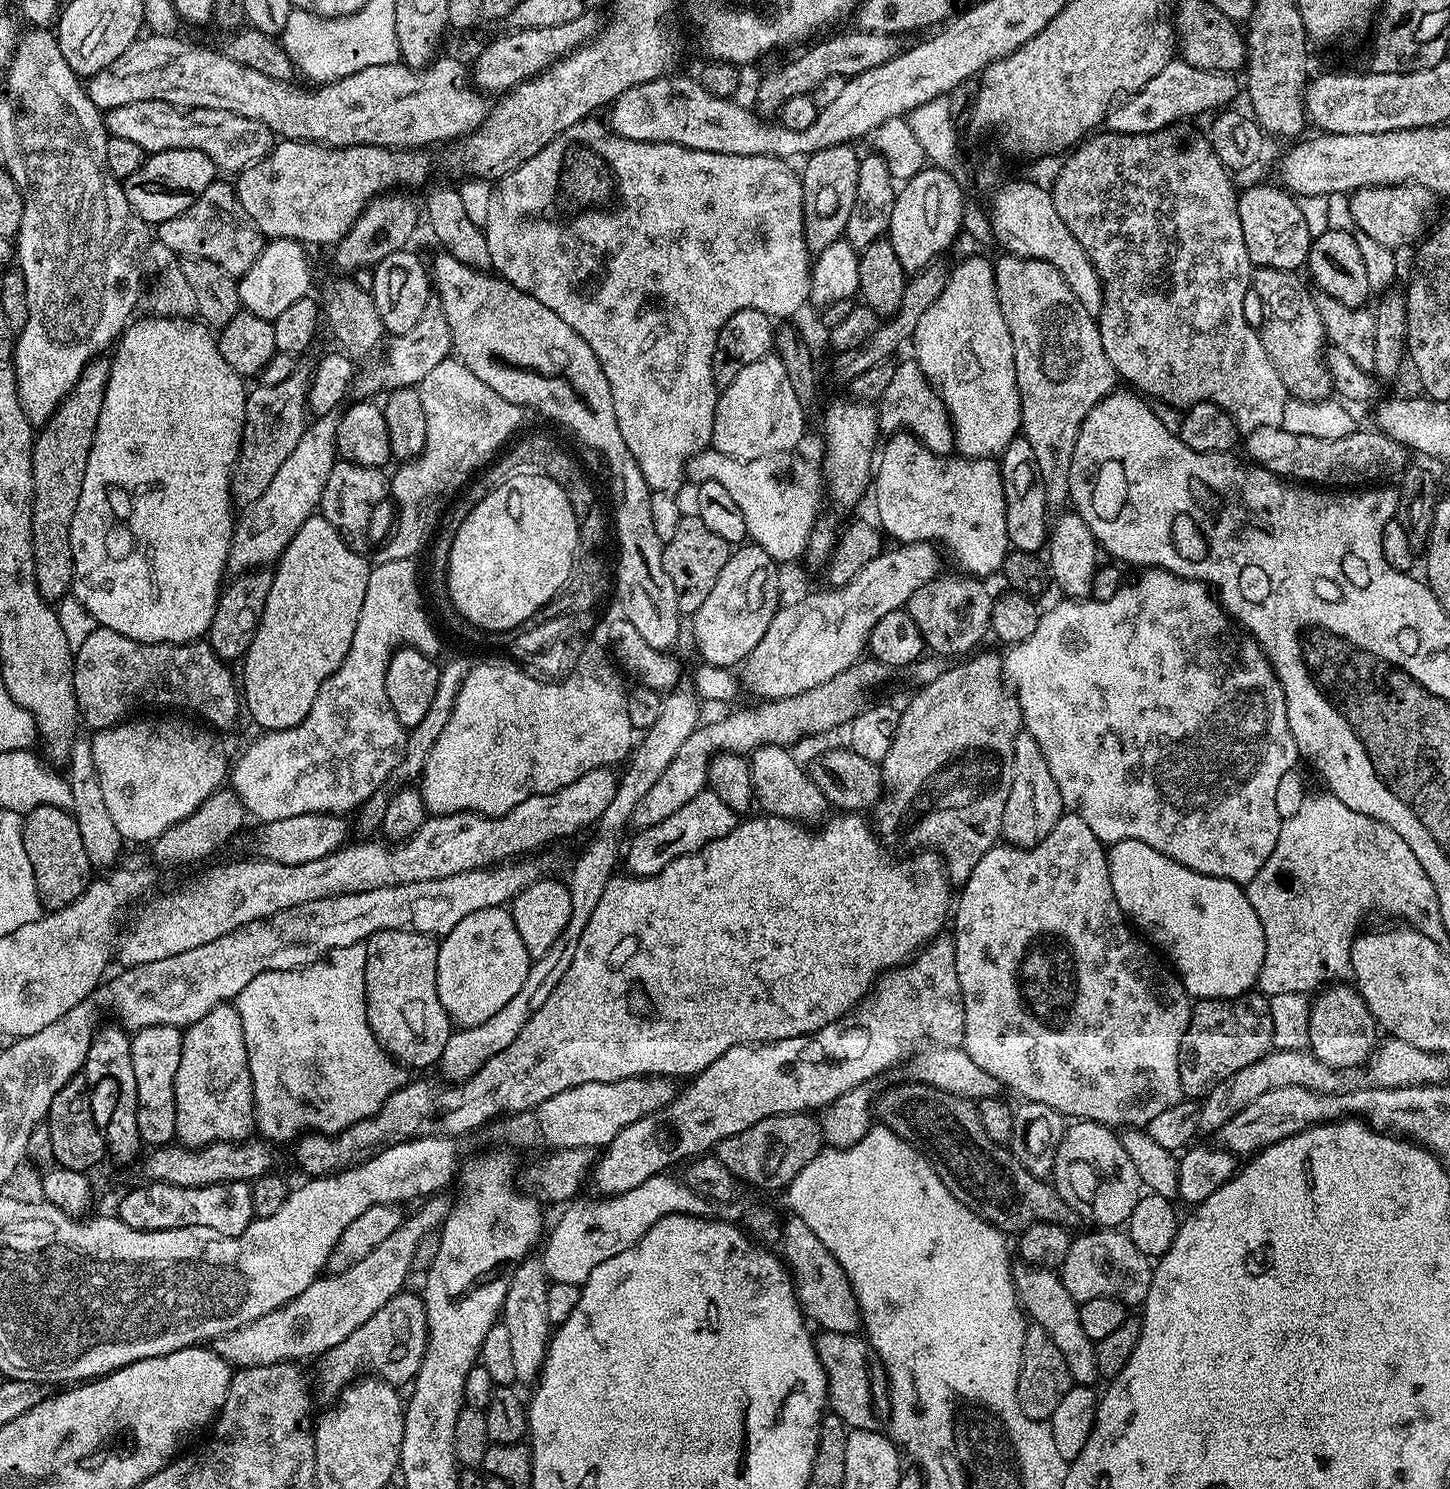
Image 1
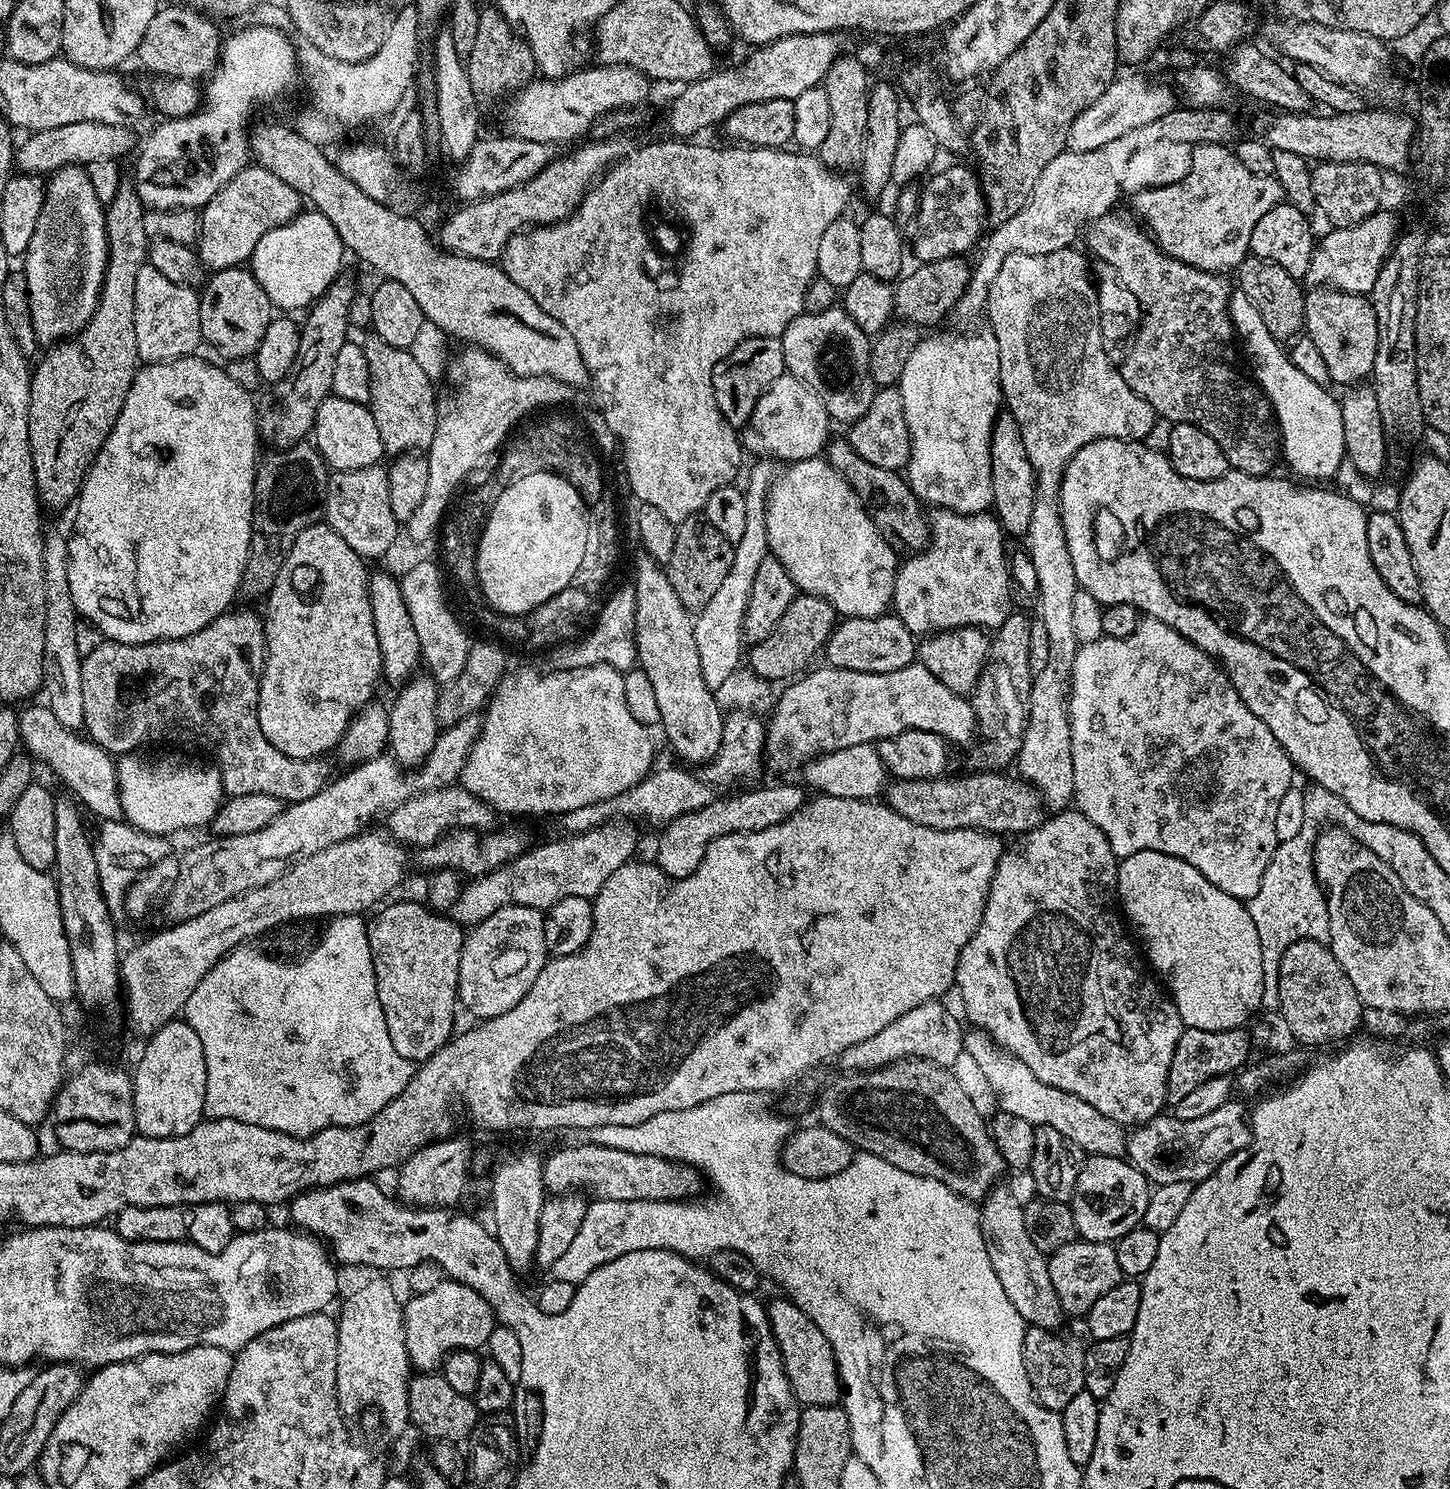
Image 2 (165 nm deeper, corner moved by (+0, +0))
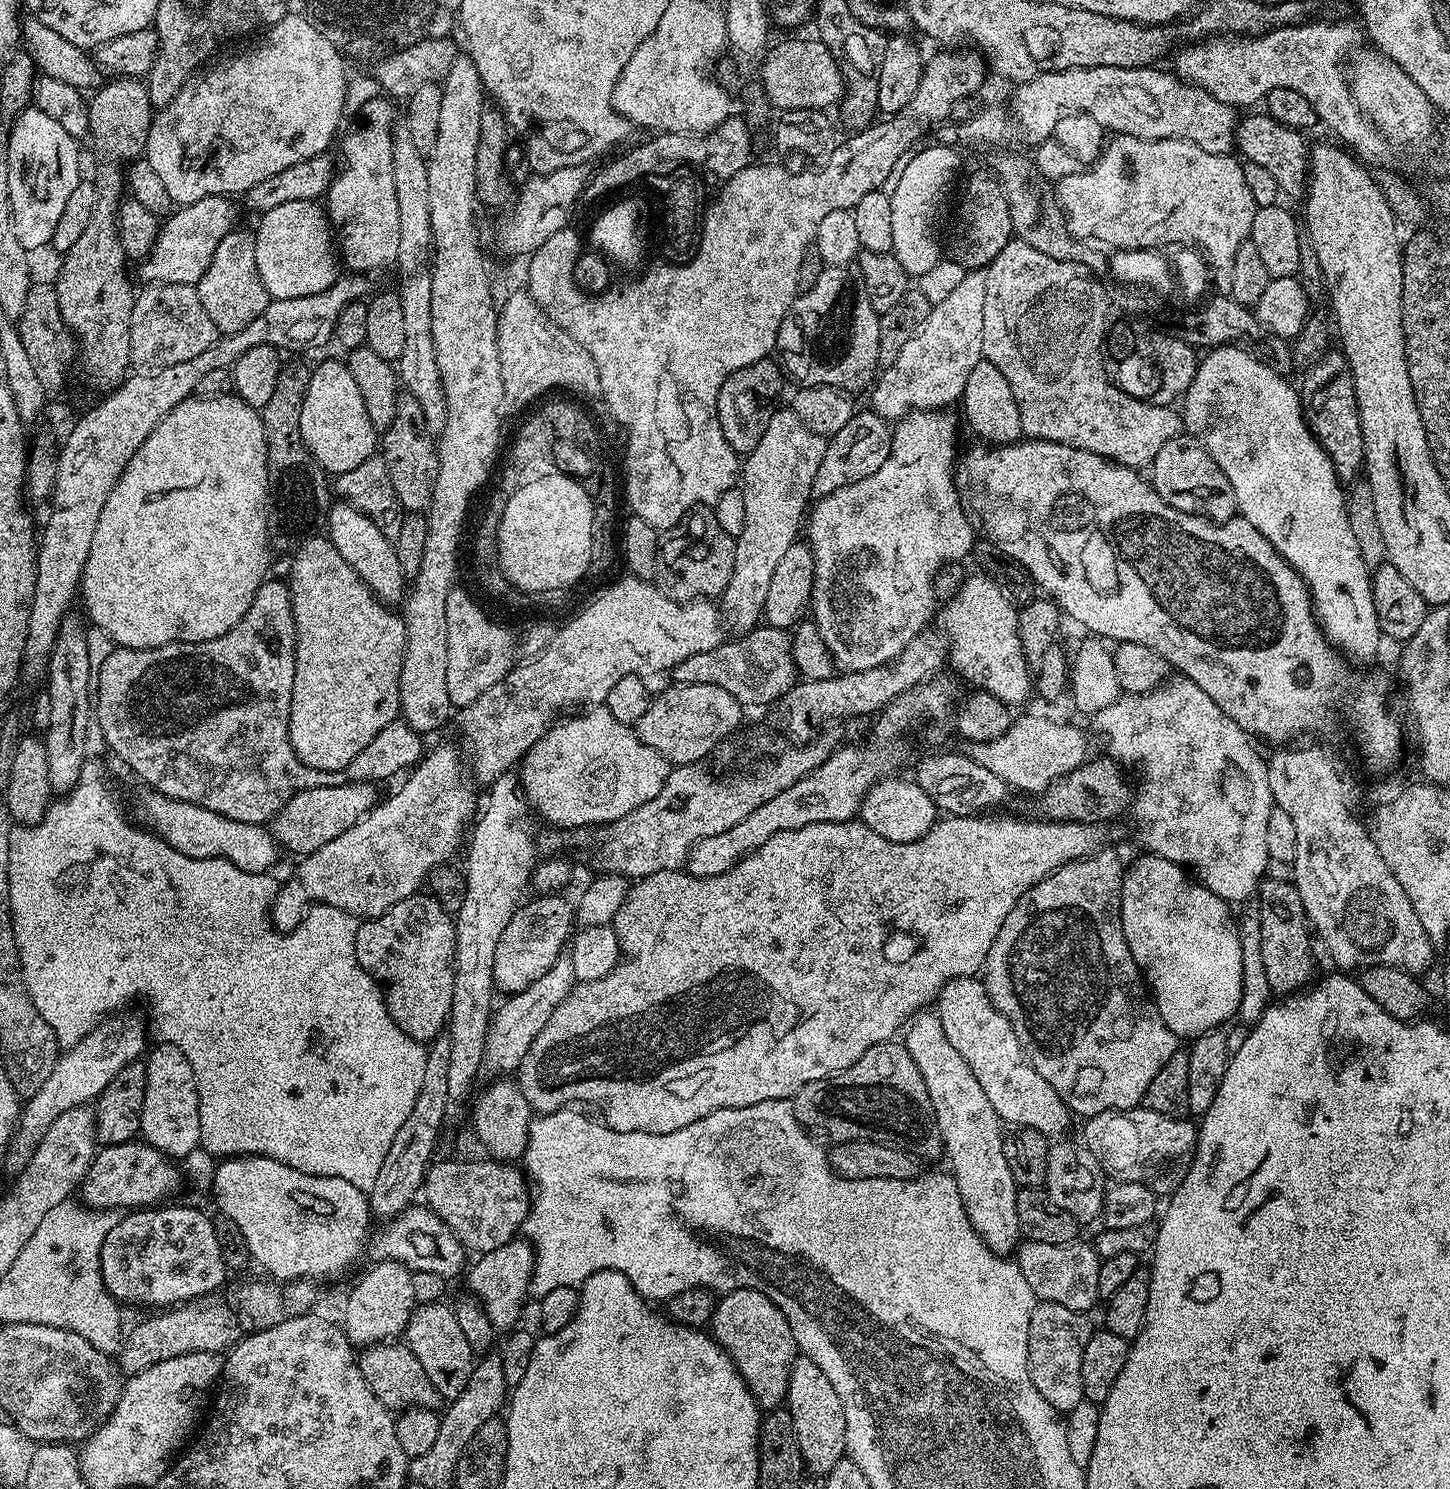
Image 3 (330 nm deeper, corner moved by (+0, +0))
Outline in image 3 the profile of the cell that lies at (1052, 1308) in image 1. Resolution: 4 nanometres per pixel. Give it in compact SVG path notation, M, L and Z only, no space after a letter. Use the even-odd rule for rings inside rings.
M924 1010L913 1016L907 1025L907 1032L908 1037L903 1037L902 1043L908 1049L910 1058L914 1058L922 1074L922 1082L926 1082L926 1094L930 1094L930 1106L934 1106L934 1118L942 1134L944 1156L949 1164L947 1167L950 1169L951 1176L956 1179L958 1194L962 1194L962 1206L974 1230L983 1238L984 1245L997 1256L1007 1257L1017 1251L1022 1240L1022 1233L1016 1205L1018 1185L1014 1174L1010 1174L1010 1166L1006 1166L1005 1125L994 1110L994 1106L990 1106L990 1098L986 1098L986 1090L978 1086L978 1078L974 1078L974 1070L966 1066L966 1058L962 1058L962 1054L954 1050L950 1038L946 1038L946 1030L942 1030L942 1022L936 1017L935 1011Z

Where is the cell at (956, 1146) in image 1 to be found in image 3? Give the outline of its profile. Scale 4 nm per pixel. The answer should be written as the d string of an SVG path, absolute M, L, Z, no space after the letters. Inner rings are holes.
M903 1043L870 1046L870 1050L866 1050L858 1062L854 1062L854 1066L821 1080L806 1082L806 1086L802 1086L791 1097L790 1103L805 1132L821 1145L831 1146L847 1140L877 1140L901 1148L921 1161L944 1156L942 1134L936 1125L934 1106L930 1106L930 1094L926 1094L926 1082L922 1082L922 1074Z

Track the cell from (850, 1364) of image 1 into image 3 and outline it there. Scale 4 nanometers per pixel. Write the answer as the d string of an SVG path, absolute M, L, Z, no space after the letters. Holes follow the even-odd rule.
M734 1288L715 1301L710 1335L727 1352L761 1409L781 1407L788 1399L788 1379L798 1355L796 1339L778 1306L758 1290Z

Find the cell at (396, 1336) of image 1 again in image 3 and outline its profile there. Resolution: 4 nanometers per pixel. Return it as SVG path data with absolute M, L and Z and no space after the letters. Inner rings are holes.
M513 1238L509 1244L498 1246L498 1250L483 1253L476 1265L466 1272L471 1295L483 1306L485 1313L496 1330L512 1330L517 1327L520 1315L524 1312L524 1299L530 1296L532 1271L536 1265L533 1245L524 1238Z

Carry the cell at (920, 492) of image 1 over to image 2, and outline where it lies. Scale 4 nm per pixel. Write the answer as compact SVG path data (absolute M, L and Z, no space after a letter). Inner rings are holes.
M936 510L930 516L930 539L922 552L909 555L899 565L894 578L891 611L917 638L927 638L951 628L995 630L1013 611L1012 586L1008 575L1009 557L1004 556L1005 533L1000 521L988 514L962 516L958 512Z

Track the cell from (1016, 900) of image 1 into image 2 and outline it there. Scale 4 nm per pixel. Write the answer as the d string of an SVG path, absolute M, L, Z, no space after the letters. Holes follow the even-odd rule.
M1060 810L1053 816L1056 817L1053 820L1052 817L1045 819L1034 831L1023 833L1017 839L1020 841L1009 852L1008 849L1001 851L994 878L990 882L982 922L970 938L970 942L962 946L962 954L956 967L955 987L960 988L964 1012L972 1023L969 1025L987 1034L993 1044L1003 1048L1008 1055L1019 1058L1030 1070L1030 1074L1034 1074L1034 1078L1046 1082L1046 1086L1058 1086L1058 1090L1066 1090L1066 1094L1078 1094L1078 1098L1082 1098L1082 1102L1090 1102L1090 1106L1094 1106L1098 1114L1114 1118L1114 1122L1121 1126L1139 1126L1165 1111L1166 1078L1170 1074L1170 1058L1174 1058L1174 1046L1178 1046L1178 1038L1182 1031L1180 1015L1166 995L1165 989L1159 983L1156 985L1143 972L1146 964L1133 937L1124 936L1125 921L1114 907L1118 857L1114 850L1110 850L1106 834L1102 834L1102 830L1094 826L1094 822L1090 822L1090 818L1086 818L1086 814L1079 810Z

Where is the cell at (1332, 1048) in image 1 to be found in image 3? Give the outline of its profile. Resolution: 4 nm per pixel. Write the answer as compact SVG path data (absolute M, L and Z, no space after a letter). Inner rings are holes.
M1291 879L1260 881L1258 889L1260 913L1260 966L1262 980L1269 993L1283 998L1301 991L1313 979L1312 940L1304 903ZM1308 932L1309 936L1308 937ZM1312 939L1312 940L1311 940ZM1312 976L1312 977L1311 977ZM1309 979L1309 980L1308 980ZM1308 980L1308 981L1307 981Z

